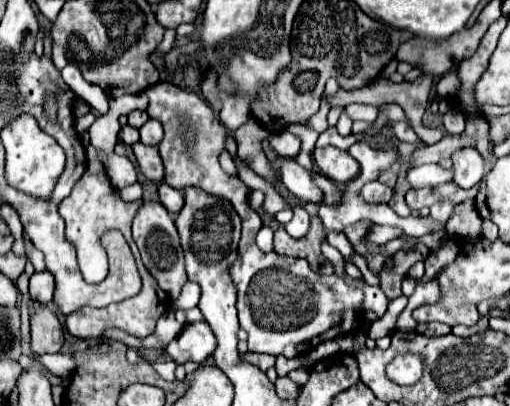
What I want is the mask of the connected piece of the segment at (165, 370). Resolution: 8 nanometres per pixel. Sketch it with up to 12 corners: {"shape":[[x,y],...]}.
{"shape":[[167,360],[153,364],[163,380],[177,382],[175,362]]}

